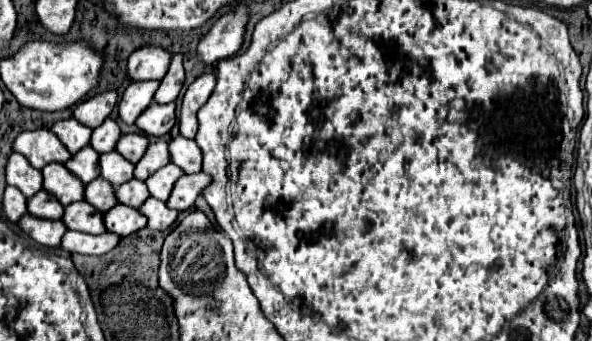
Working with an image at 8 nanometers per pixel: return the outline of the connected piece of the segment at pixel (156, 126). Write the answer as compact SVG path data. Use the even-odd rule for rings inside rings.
M152 102L138 118L136 126L148 136L164 136L176 124L176 104L158 104Z

